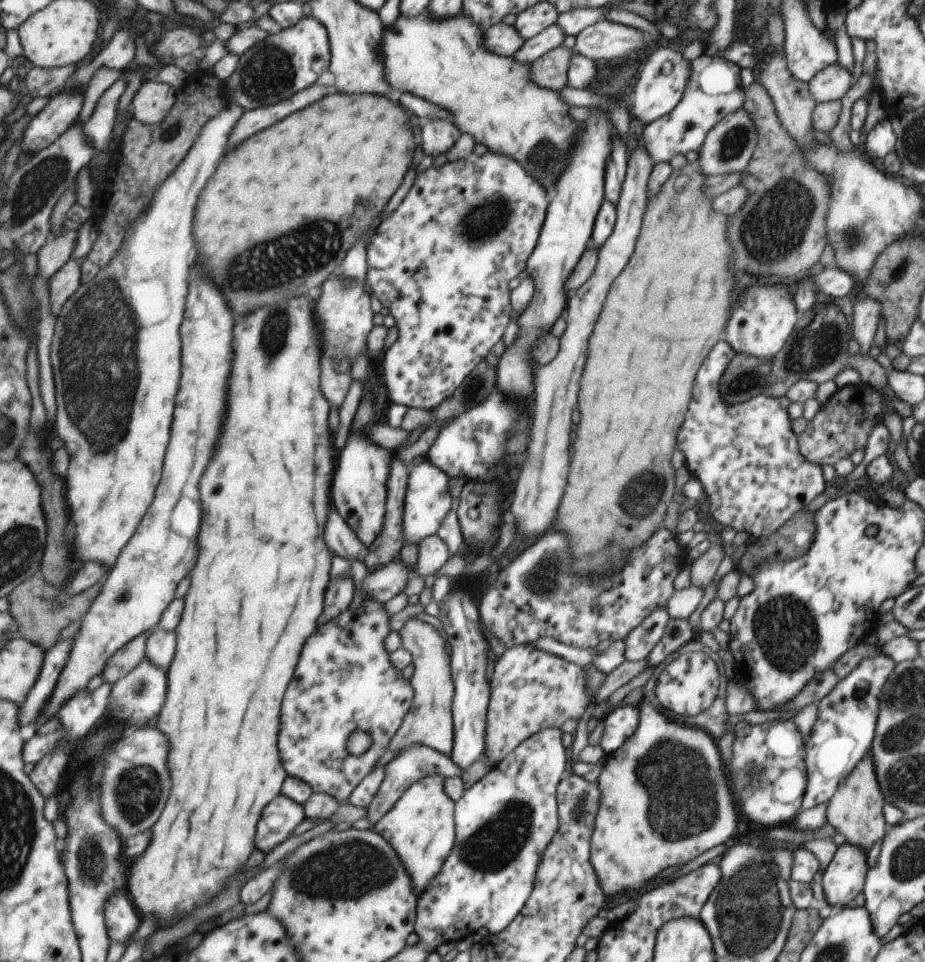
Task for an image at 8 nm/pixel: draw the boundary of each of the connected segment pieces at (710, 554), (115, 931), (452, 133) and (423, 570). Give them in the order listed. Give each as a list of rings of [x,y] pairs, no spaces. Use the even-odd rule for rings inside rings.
[[[710,544],[710,547],[690,564],[690,586],[698,591],[705,589],[716,577],[716,570],[724,558],[723,544]]]
[[[120,890],[116,898],[112,898],[112,906],[108,906],[107,924],[113,942],[131,942],[138,932],[142,922],[138,920],[136,906],[124,890]]]
[[[430,118],[421,129],[419,138],[422,138],[422,150],[424,155],[439,156],[448,152],[456,140],[460,138],[461,132],[450,122],[440,118]]]
[[[438,535],[424,538],[418,546],[416,572],[423,578],[439,571],[448,560],[448,546]]]

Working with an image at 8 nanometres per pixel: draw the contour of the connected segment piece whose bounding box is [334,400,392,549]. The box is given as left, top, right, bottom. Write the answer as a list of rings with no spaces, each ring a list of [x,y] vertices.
[[[362,400],[356,414],[354,434],[350,438],[348,448],[342,454],[342,464],[336,474],[336,494],[334,494],[334,504],[340,508],[342,516],[348,520],[348,524],[356,531],[356,536],[366,549],[375,544],[376,538],[383,532],[383,525],[386,523],[387,493],[392,470],[388,449],[374,446],[374,442],[368,442],[366,436],[360,432],[362,426],[370,422],[374,422],[372,402]]]

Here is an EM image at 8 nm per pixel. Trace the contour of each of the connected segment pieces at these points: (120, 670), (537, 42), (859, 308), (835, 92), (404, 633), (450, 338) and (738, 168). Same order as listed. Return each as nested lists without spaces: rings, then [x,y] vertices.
[[[150,632],[144,633],[129,642],[124,650],[119,650],[108,663],[103,678],[110,680],[115,685],[122,678],[126,678],[135,668],[138,668],[146,660],[150,637]]]
[[[558,24],[550,25],[547,29],[539,32],[535,37],[529,38],[524,42],[524,46],[514,54],[516,62],[522,64],[532,64],[541,56],[544,56],[549,50],[563,44],[565,34]]]
[[[870,298],[855,301],[853,306],[852,335],[860,344],[861,354],[866,355],[880,324],[880,300]]]
[[[831,64],[817,72],[809,80],[810,94],[815,98],[817,103],[840,101],[850,88],[850,74],[844,66]]]
[[[411,618],[399,630],[402,638],[402,648],[412,654],[414,674],[412,686],[415,687],[415,704],[392,737],[391,750],[405,749],[416,743],[428,745],[437,750],[440,757],[450,758],[454,744],[454,723],[452,718],[452,702],[454,696],[454,681],[450,668],[450,656],[446,650],[446,642],[432,624]]]
[[[490,151],[482,156],[472,153],[468,158],[462,158],[456,162],[447,161],[440,168],[431,165],[428,170],[418,174],[414,186],[408,192],[408,196],[404,198],[404,202],[382,224],[379,224],[378,228],[375,228],[376,232],[367,244],[368,274],[365,281],[370,284],[372,294],[390,310],[390,314],[395,318],[395,325],[398,327],[398,338],[388,348],[388,356],[384,356],[384,362],[382,362],[384,384],[386,384],[388,396],[394,404],[402,404],[402,406],[418,410],[435,409],[456,392],[456,388],[464,382],[464,378],[484,360],[484,356],[492,350],[492,346],[502,338],[502,334],[512,318],[513,308],[510,306],[511,294],[508,284],[512,278],[516,278],[526,268],[526,260],[530,260],[531,254],[535,252],[545,212],[551,201],[546,194],[551,196],[532,178],[531,174],[528,174],[525,167],[522,168],[520,163],[516,162],[515,158]]]
[[[740,108],[735,113],[728,114],[722,118],[710,132],[704,144],[699,150],[700,167],[703,168],[704,174],[707,176],[716,174],[734,174],[734,172],[742,172],[750,160],[756,146],[758,146],[758,130],[752,122],[752,116]]]

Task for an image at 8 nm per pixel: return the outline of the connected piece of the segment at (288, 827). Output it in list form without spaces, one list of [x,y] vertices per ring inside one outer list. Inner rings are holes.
[[[282,793],[268,806],[264,822],[260,822],[260,848],[269,854],[284,844],[306,818],[309,817],[305,806]]]

